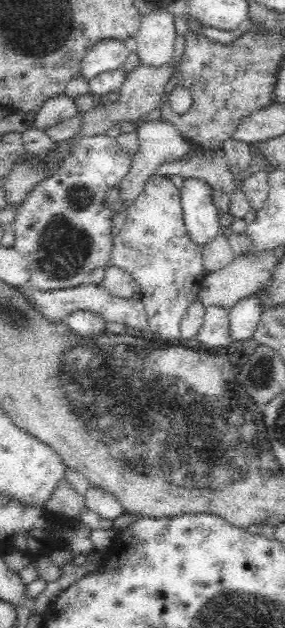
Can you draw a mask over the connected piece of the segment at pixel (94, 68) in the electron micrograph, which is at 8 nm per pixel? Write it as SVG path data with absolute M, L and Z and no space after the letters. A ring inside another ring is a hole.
M105 39L97 41L88 51L81 63L80 73L87 79L101 72L119 69L131 54L125 41Z

